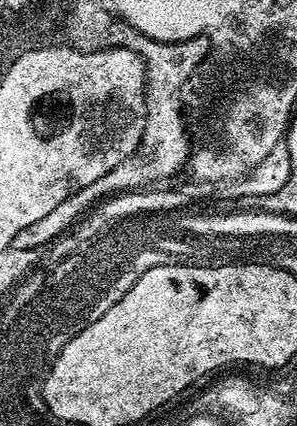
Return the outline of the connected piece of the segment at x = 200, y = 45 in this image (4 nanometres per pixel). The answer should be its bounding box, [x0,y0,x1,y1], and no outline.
[74,20,210,218]

